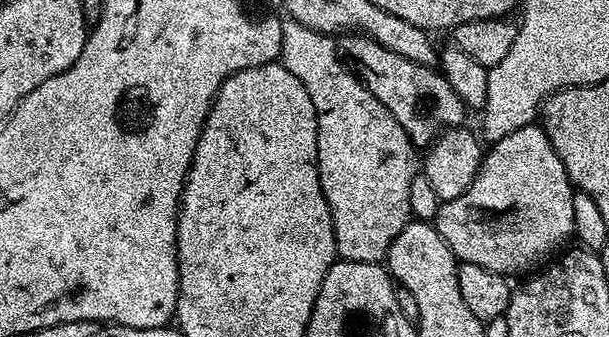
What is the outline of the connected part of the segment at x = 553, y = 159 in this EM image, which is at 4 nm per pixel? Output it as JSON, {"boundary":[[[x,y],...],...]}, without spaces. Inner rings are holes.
{"boundary":[[[538,124],[522,125],[517,131],[505,135],[505,139],[494,142],[490,148],[479,162],[473,183],[464,193],[457,195],[457,199],[440,204],[433,224],[441,239],[445,239],[453,255],[462,264],[477,263],[477,267],[485,267],[504,275],[527,275],[536,267],[542,266],[552,256],[550,253],[566,237],[570,238],[574,234],[573,199],[576,190],[567,178],[557,151],[553,151]]]}

